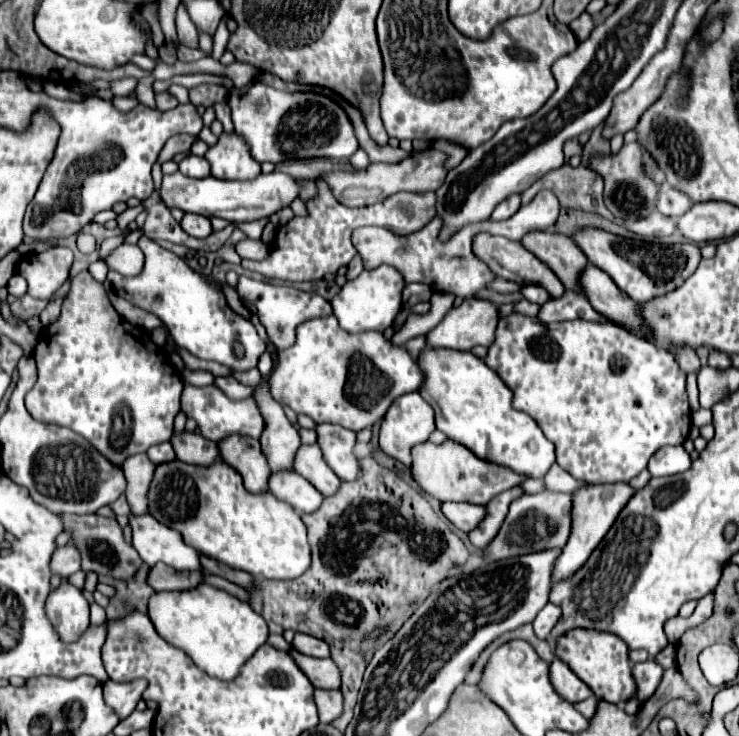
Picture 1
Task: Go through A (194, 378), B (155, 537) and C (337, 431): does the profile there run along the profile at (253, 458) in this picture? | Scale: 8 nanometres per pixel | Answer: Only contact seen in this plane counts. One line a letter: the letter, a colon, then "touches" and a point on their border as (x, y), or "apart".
A: apart
B: apart
C: apart

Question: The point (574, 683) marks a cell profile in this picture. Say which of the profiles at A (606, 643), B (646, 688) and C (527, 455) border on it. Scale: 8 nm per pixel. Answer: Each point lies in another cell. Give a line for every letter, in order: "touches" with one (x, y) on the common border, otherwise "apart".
A: touches (575, 674)
B: apart
C: apart

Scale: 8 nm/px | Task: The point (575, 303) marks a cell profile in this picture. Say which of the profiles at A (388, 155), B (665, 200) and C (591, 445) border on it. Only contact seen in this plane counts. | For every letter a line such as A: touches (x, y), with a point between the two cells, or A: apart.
A: apart
B: apart
C: touches (569, 320)

